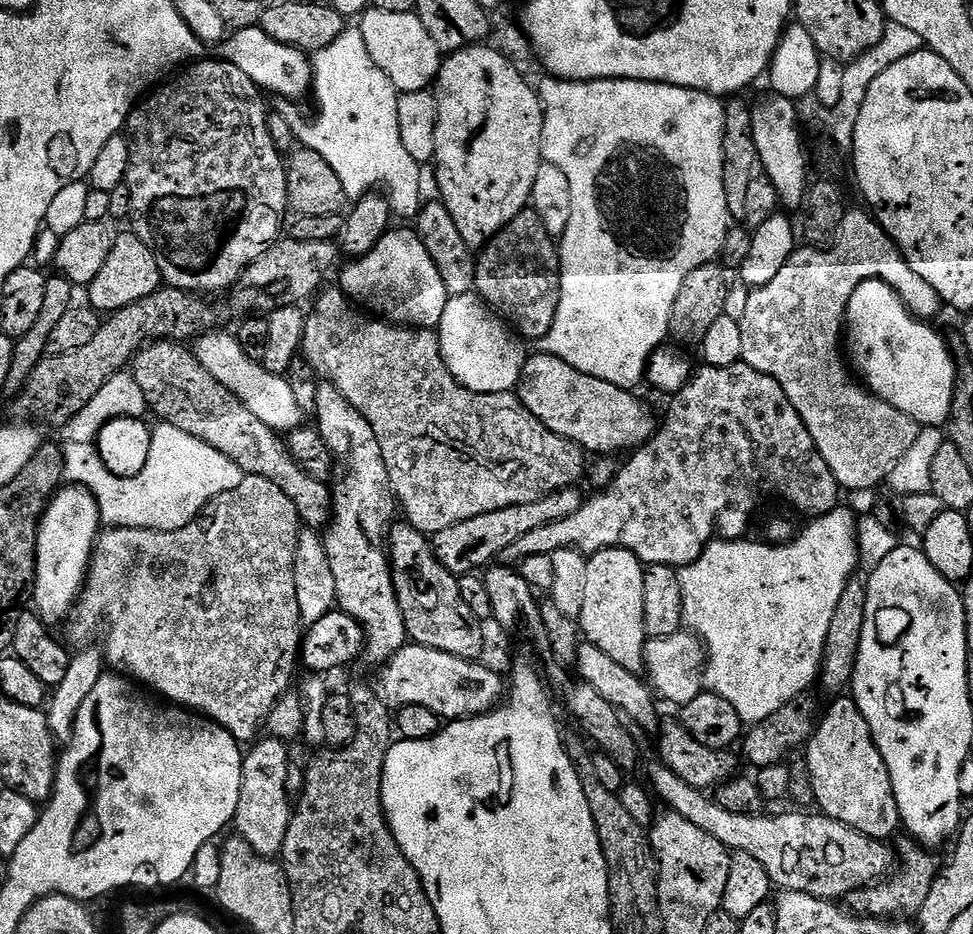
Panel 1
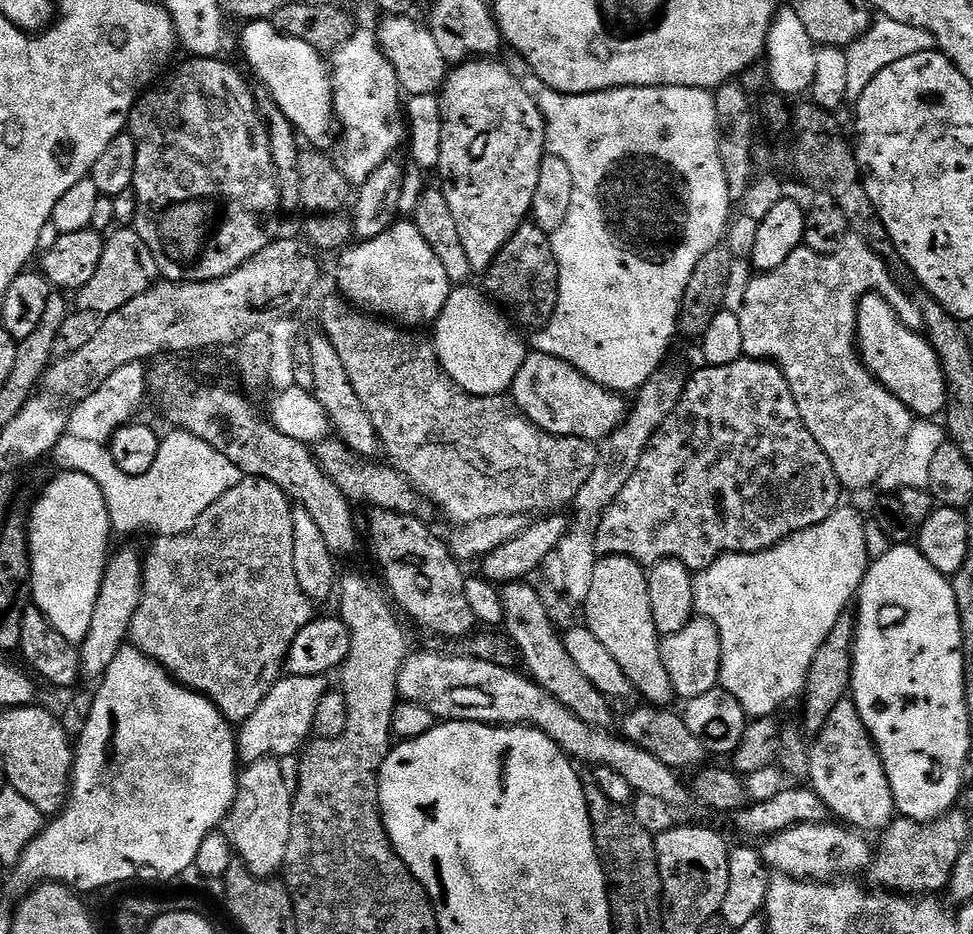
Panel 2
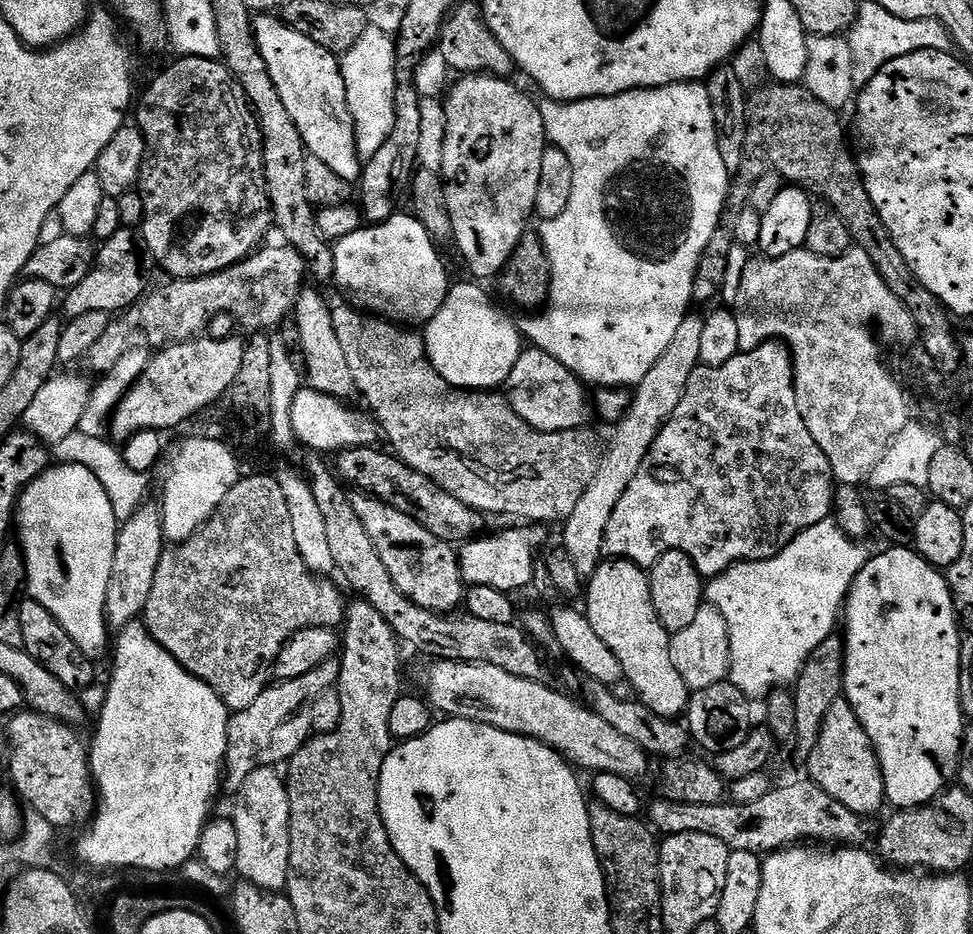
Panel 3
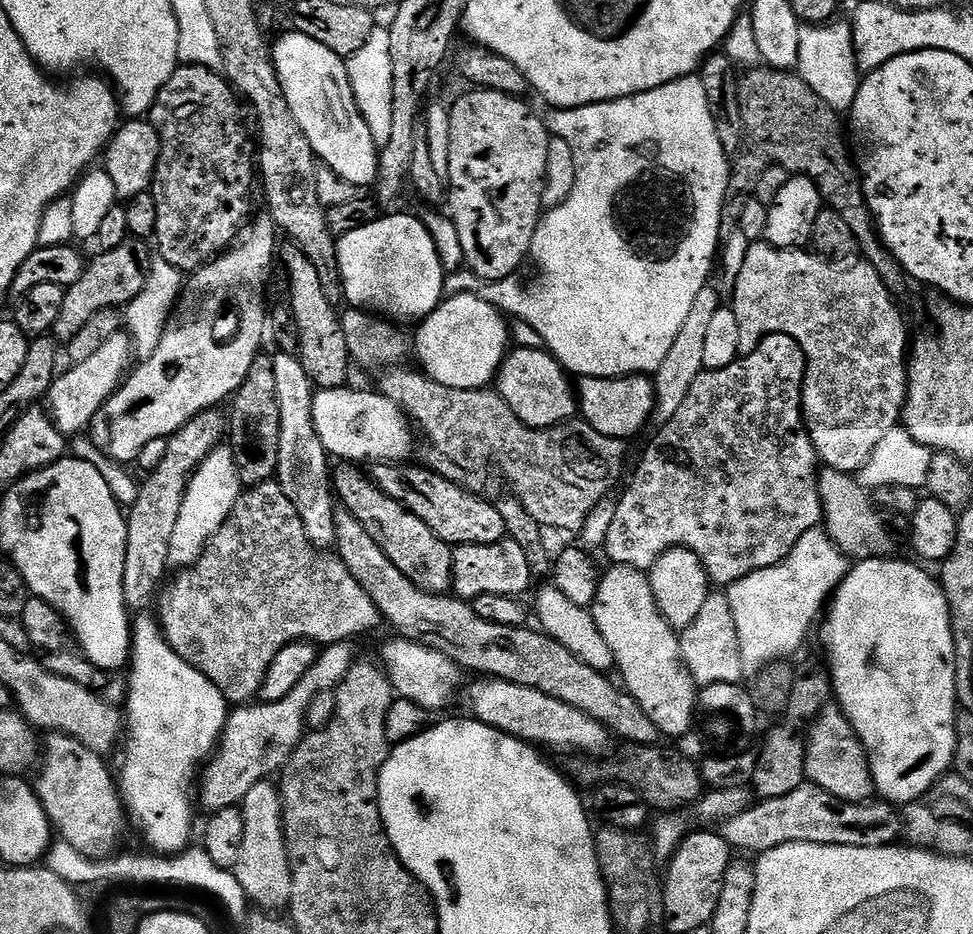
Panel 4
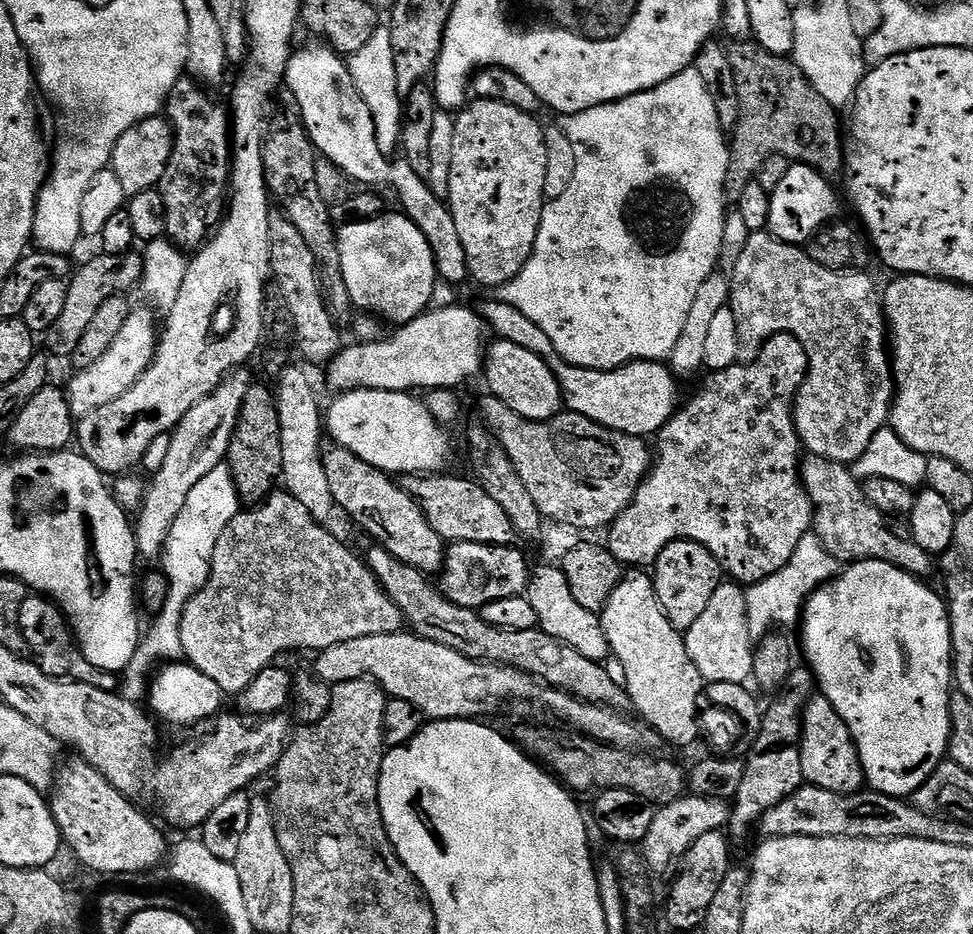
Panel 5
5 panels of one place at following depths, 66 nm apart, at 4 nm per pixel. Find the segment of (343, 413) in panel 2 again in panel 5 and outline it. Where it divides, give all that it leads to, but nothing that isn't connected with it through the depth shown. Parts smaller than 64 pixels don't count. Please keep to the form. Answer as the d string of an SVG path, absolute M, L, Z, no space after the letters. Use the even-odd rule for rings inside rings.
M273 211L270 218L270 273L271 279L282 288L283 297L292 311L291 325L294 340L300 343L300 352L312 364L327 365L342 347L341 329L330 318L330 310L324 301L324 289L320 283L316 259L310 254L310 246L298 234L298 226L290 222L283 212Z

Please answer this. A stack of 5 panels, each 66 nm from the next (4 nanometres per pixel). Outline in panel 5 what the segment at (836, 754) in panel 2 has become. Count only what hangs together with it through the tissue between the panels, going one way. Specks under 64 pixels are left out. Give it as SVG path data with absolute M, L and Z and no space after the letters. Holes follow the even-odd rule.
M823 694L813 695L802 713L800 722L800 753L802 774L807 783L822 790L834 790L834 794L854 794L865 787L864 771L860 755L848 723L834 710L834 706Z

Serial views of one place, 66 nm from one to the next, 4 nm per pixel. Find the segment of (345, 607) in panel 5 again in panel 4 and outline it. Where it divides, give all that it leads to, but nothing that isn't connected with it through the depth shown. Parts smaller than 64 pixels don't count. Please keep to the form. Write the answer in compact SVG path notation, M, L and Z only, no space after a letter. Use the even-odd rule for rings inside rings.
M278 482L254 484L241 491L234 510L212 535L203 554L179 575L158 596L158 623L162 635L183 660L218 686L232 706L243 705L259 693L276 655L295 640L327 646L343 640L351 641L352 636L362 636L382 624L378 606L370 594L362 590L350 570L346 570L340 557L322 554L321 549L308 541L294 502L286 498Z

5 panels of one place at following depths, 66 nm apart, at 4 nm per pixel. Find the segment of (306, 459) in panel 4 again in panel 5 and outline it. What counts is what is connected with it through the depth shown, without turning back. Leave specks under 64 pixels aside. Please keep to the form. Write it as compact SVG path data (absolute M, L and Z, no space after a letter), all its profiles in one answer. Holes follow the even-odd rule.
M289 366L280 373L274 384L276 409L280 419L282 434L282 484L283 487L315 520L328 522L332 512L337 511L334 498L330 494L330 482L326 482L326 470L322 447L320 448L320 432L322 436L322 404L316 397L316 388L312 380L300 368Z

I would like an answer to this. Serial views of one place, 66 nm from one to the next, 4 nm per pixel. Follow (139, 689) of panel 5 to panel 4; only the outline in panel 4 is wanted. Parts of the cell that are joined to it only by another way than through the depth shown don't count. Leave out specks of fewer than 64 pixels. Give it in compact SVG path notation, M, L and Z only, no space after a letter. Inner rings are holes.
M217 446L208 456L196 465L188 478L188 489L180 504L180 513L174 522L174 538L170 538L170 561L183 570L193 564L204 552L210 538L226 522L238 502L242 485L232 449L228 446Z

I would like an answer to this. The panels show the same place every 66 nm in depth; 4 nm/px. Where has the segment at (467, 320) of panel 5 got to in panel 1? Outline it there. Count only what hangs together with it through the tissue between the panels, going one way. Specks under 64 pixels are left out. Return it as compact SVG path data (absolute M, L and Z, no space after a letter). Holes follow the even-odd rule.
M480 296L451 297L442 314L438 335L442 358L461 388L472 392L511 392L519 385L526 359L524 344Z

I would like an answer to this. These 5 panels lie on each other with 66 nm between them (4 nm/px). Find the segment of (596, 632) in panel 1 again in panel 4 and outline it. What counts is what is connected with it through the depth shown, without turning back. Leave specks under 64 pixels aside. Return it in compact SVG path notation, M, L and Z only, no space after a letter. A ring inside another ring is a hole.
M612 564L609 569L609 572L605 571L600 577L598 594L590 611L602 638L606 638L606 646L610 646L614 654L615 671L620 672L619 679L626 691L635 698L638 706L642 706L642 710L646 710L646 718L658 726L661 737L684 736L698 717L698 685L684 664L677 629L671 628L662 618L658 602L654 602L654 590L645 569L625 564Z

